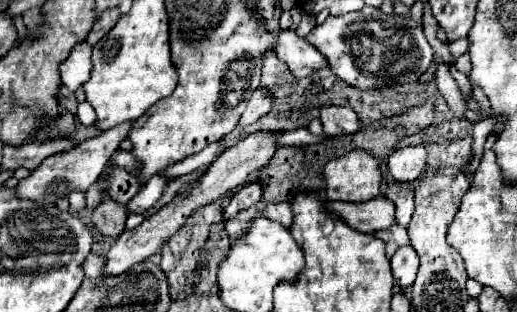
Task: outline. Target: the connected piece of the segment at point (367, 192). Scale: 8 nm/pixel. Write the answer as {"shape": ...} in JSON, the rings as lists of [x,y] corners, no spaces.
{"shape":[[[351,150],[345,156],[329,160],[323,170],[321,178],[325,182],[325,194],[327,200],[343,200],[343,202],[365,202],[379,196],[379,184],[381,184],[381,172],[377,166],[377,160],[373,154],[365,150]]]}

